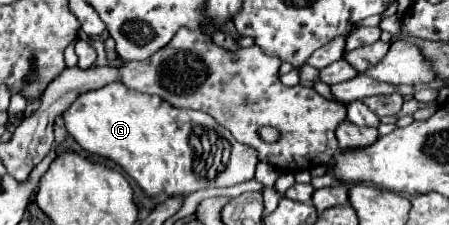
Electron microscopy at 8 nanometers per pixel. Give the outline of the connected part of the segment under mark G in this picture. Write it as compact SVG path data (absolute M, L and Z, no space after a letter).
M122 83L82 93L62 119L84 151L118 163L150 197L160 191L172 197L204 187L230 187L252 179L258 163L256 151L236 143L232 133L216 125L208 113L176 109L158 95L128 89Z

